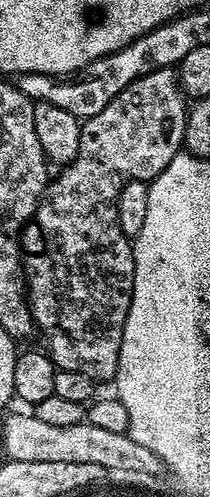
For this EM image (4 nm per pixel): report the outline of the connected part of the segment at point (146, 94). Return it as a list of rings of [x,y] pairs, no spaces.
[[[174,69],[154,70],[137,80],[133,80],[133,84],[129,84],[129,88],[117,92],[117,96],[113,96],[113,100],[109,100],[109,104],[105,104],[105,108],[101,108],[101,112],[97,112],[97,116],[88,118],[82,123],[80,128],[80,150],[77,152],[76,158],[64,165],[58,171],[60,174],[56,178],[54,175],[48,181],[47,190],[43,193],[43,197],[39,199],[38,208],[35,209],[34,219],[23,228],[21,235],[23,255],[21,261],[31,307],[31,317],[34,318],[35,325],[41,331],[41,334],[43,330],[43,338],[47,341],[47,346],[45,345],[46,353],[51,355],[52,362],[60,370],[81,372],[81,376],[89,376],[92,382],[96,384],[110,383],[114,379],[119,367],[123,325],[129,316],[129,304],[133,296],[133,276],[135,275],[133,242],[132,239],[125,236],[125,232],[121,232],[121,224],[117,220],[117,196],[121,196],[121,188],[125,188],[125,184],[130,182],[150,183],[152,178],[156,178],[158,174],[165,172],[165,168],[169,168],[169,160],[173,160],[173,156],[177,156],[184,149],[183,137],[187,127],[188,109],[188,99],[179,86],[179,76]]]

